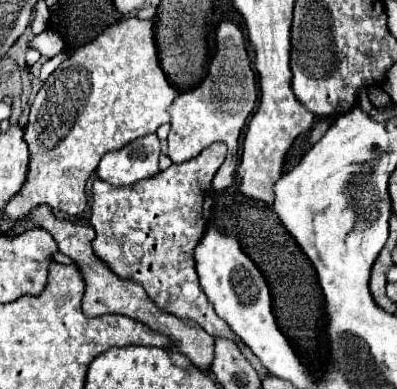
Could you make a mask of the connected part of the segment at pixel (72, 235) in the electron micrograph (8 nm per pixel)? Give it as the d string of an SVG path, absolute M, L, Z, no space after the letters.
M37 206L33 208L33 212L29 212L29 216L25 216L25 222L45 228L57 242L59 252L69 256L73 260L73 264L79 268L83 280L85 280L85 296L83 296L83 312L85 316L101 316L101 314L123 314L129 316L137 322L143 322L147 328L161 332L165 336L169 336L173 340L173 346L185 354L191 364L195 364L199 370L207 372L211 368L213 362L213 336L209 336L201 326L185 322L173 314L161 312L151 298L147 298L145 290L141 288L141 284L129 282L129 280L121 280L117 278L101 260L97 260L97 256L93 254L91 248L91 240L95 238L95 230L91 226L77 226L71 222L63 222L57 220L55 214L51 212L49 206Z

